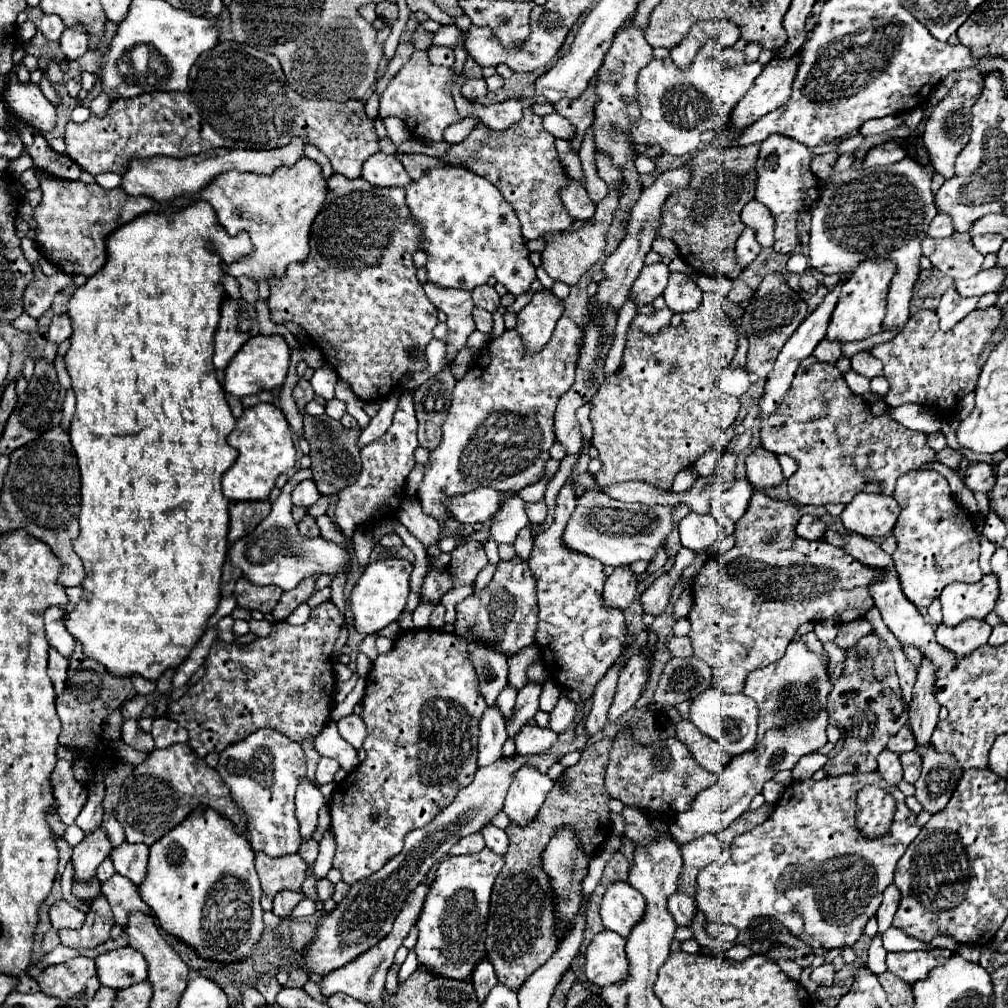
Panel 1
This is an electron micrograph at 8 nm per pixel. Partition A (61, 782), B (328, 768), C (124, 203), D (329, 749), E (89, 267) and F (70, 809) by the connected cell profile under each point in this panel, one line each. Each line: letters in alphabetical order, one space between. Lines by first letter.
A F
B
C E
D

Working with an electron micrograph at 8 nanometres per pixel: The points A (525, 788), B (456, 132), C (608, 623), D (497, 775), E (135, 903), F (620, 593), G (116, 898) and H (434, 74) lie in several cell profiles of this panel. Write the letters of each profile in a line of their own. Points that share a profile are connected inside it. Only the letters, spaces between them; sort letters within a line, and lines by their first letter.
A
B
C
D
E G
F
H

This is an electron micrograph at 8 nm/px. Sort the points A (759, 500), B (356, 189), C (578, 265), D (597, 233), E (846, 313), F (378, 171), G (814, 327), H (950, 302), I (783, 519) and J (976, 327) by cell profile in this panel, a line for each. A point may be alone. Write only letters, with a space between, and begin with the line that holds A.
A I
B
C D
E
F
G
H
J

